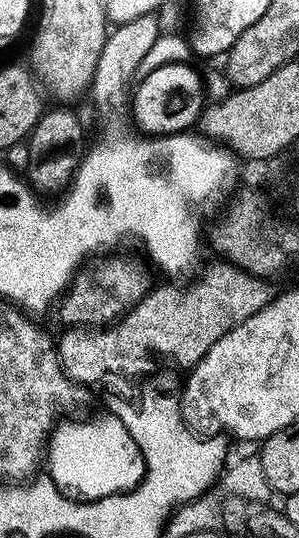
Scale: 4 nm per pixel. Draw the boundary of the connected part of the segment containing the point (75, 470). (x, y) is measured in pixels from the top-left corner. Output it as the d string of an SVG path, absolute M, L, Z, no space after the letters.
M105 412L89 421L60 420L52 429L45 449L45 469L49 478L61 495L70 501L93 502L99 498L112 497L113 494L127 493L143 481L146 473L144 455L137 447L136 440L114 414Z

